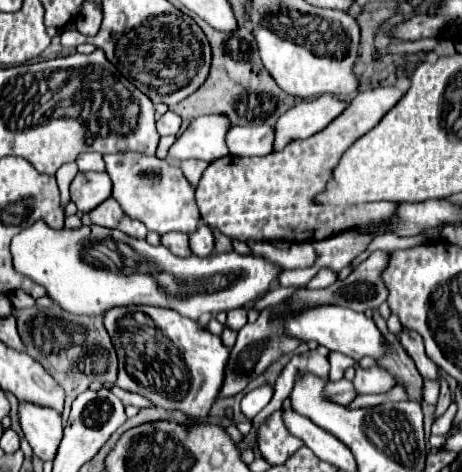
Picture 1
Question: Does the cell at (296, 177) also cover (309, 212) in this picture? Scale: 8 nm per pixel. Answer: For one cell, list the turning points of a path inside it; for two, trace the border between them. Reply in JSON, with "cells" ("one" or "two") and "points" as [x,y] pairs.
{"cells":"one","points":[[304,195]]}

